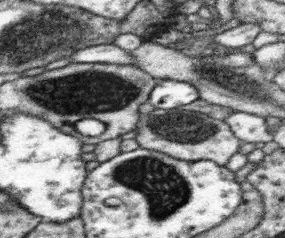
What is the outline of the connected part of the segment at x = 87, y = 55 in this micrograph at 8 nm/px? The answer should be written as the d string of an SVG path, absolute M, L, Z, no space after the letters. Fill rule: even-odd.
M98 44L97 46L90 46L81 48L65 57L61 57L53 61L53 68L63 66L67 62L73 63L103 63L103 64L118 64L129 65L133 64L133 56L131 52L109 44Z

